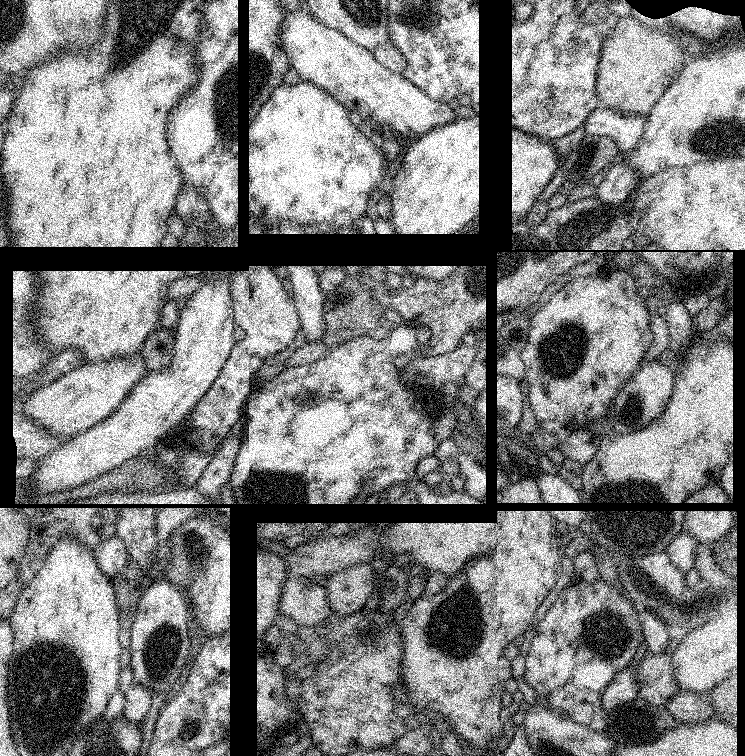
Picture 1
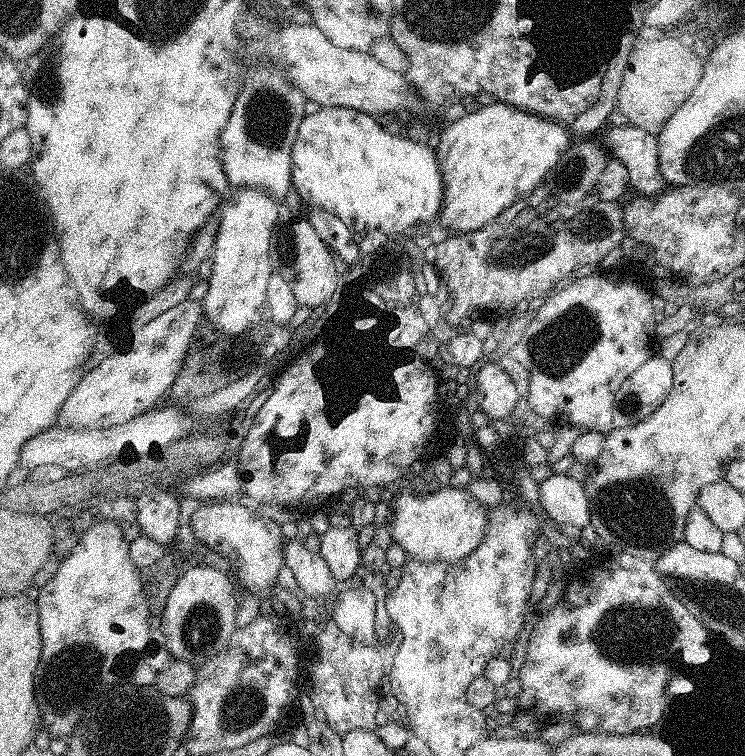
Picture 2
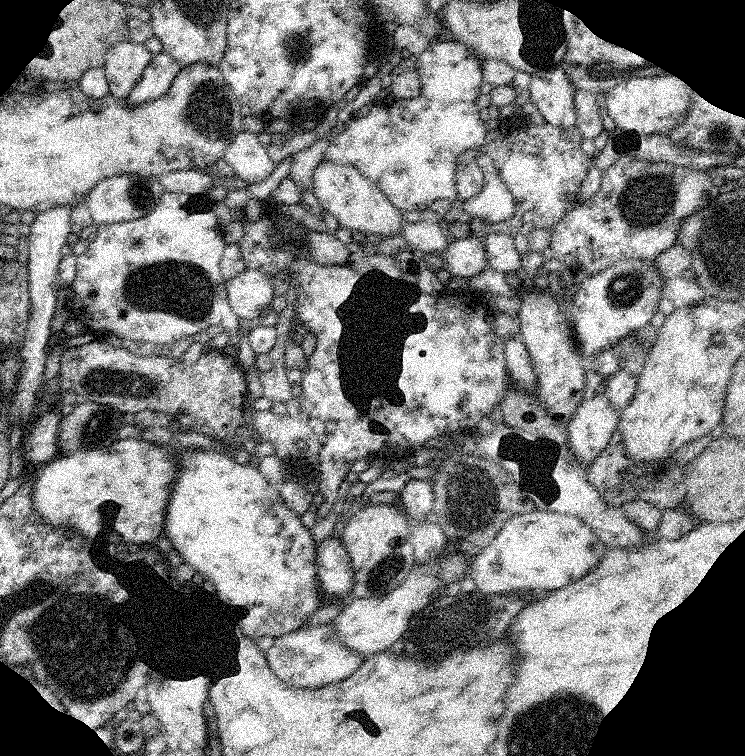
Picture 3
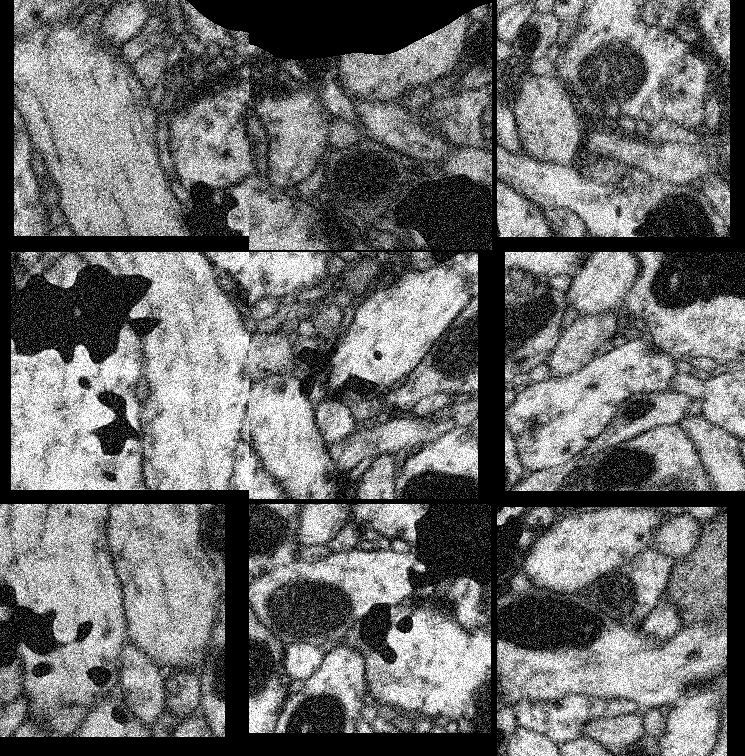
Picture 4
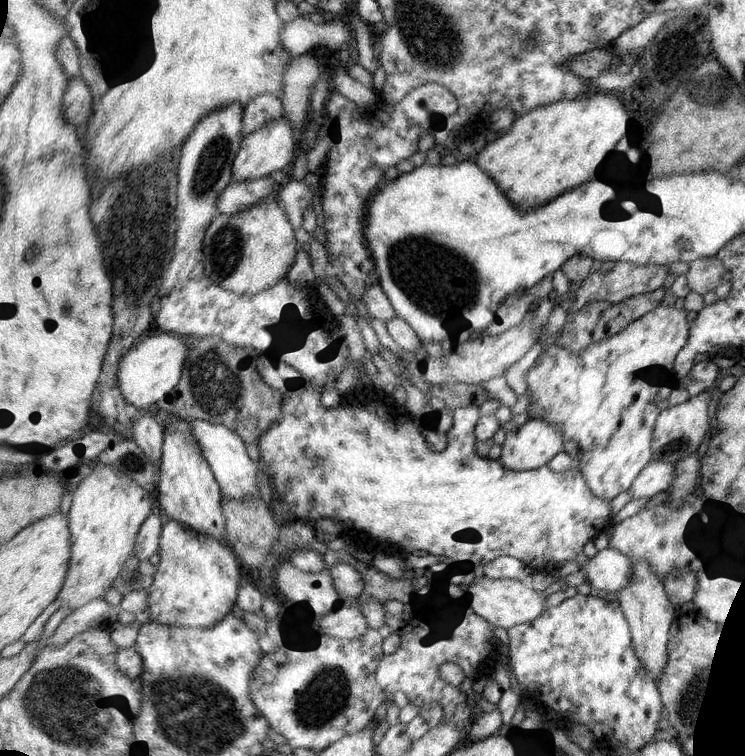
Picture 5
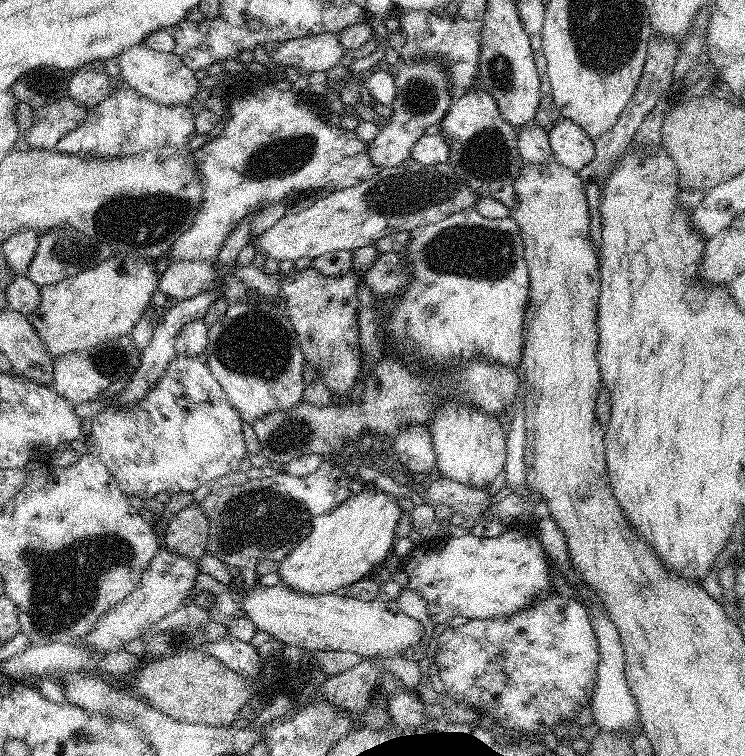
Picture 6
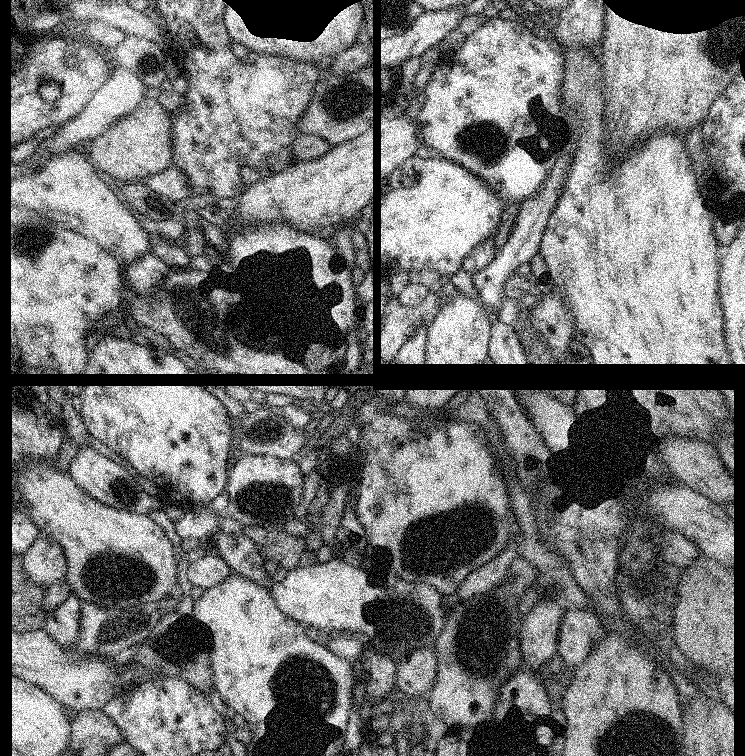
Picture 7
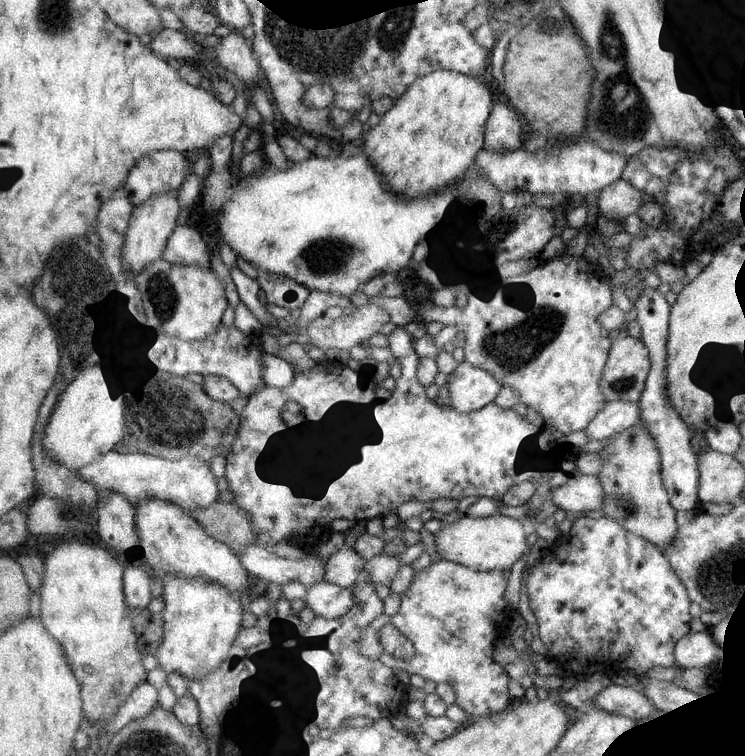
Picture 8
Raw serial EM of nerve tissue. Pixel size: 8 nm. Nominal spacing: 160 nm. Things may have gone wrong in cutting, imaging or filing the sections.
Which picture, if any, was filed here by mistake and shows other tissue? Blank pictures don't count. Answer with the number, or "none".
none

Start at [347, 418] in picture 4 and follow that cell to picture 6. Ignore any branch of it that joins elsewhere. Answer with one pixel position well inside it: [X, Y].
[413, 447]

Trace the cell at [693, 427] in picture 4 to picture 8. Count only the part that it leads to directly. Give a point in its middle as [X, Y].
[721, 477]

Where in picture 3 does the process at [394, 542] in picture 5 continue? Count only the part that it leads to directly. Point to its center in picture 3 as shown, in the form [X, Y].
[432, 359]

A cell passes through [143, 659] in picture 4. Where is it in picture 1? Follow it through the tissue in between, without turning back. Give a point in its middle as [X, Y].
[113, 556]

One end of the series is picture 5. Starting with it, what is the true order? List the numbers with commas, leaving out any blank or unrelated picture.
5, 8, 3, 2, 1, 7, 6, 4

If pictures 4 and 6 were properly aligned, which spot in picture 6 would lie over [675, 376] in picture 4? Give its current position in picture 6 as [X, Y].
[106, 450]

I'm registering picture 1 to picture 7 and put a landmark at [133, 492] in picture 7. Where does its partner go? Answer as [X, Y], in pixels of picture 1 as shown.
[615, 415]

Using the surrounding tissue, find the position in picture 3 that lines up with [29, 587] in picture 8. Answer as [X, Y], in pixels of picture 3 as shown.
[688, 471]

